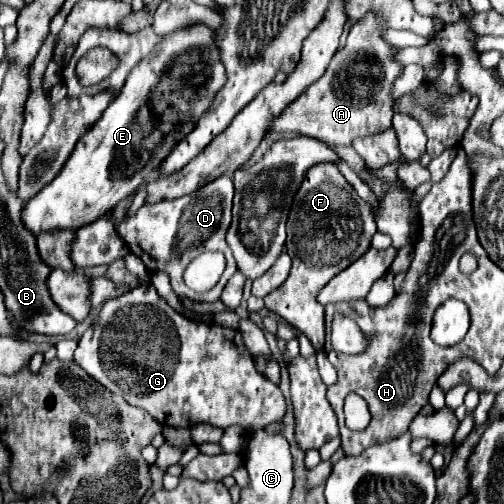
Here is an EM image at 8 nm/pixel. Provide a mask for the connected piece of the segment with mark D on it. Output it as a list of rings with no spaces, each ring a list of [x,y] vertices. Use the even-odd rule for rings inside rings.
[[[220,176],[188,196],[176,200],[162,200],[156,204],[144,204],[132,216],[124,216],[120,222],[116,222],[116,218],[112,216],[112,222],[116,232],[124,238],[130,252],[140,256],[140,260],[146,264],[150,272],[164,270],[170,274],[172,290],[178,298],[188,298],[194,302],[216,302],[222,294],[224,284],[236,272],[236,260],[232,256],[232,250],[226,244],[226,230],[232,218],[232,196],[234,196],[232,178]],[[208,250],[218,250],[226,256],[226,270],[210,292],[198,294],[188,290],[182,276],[188,262]]]

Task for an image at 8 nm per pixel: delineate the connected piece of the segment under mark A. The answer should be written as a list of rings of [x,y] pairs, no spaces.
[[[368,12],[368,16],[360,18],[346,40],[346,46],[340,48],[334,58],[330,60],[324,76],[314,82],[304,94],[300,94],[278,118],[272,120],[272,130],[286,130],[294,134],[306,134],[316,140],[324,140],[326,144],[338,144],[338,146],[350,146],[354,138],[358,136],[372,136],[378,132],[384,132],[392,126],[392,114],[394,114],[394,98],[392,88],[398,76],[402,76],[404,66],[396,60],[396,54],[400,48],[392,46],[384,40],[386,22],[376,16],[376,12]]]

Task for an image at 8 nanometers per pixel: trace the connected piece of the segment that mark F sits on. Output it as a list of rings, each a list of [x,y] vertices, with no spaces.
[[[316,164],[304,176],[288,216],[286,250],[292,258],[288,280],[270,292],[266,308],[298,328],[316,348],[324,350],[324,306],[316,302],[320,288],[338,272],[348,268],[368,250],[368,236],[376,234],[374,218],[368,218],[368,204],[346,182],[336,164]]]

